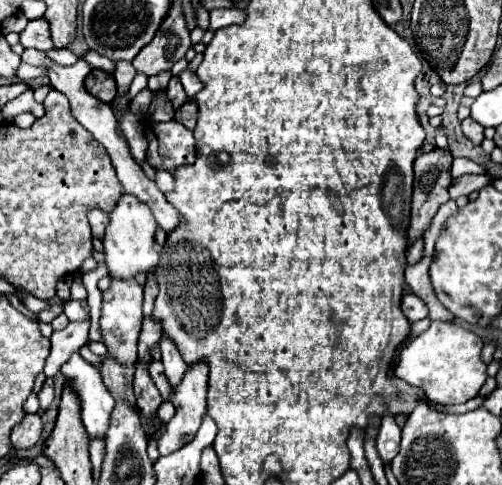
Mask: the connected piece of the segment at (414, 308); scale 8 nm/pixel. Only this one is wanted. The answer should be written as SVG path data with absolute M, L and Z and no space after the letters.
M405 294L405 296L403 296L403 312L405 312L405 316L409 318L409 322L417 322L417 320L421 320L421 318L427 318L429 308L427 308L427 304L425 304L419 296L415 296L415 294Z

